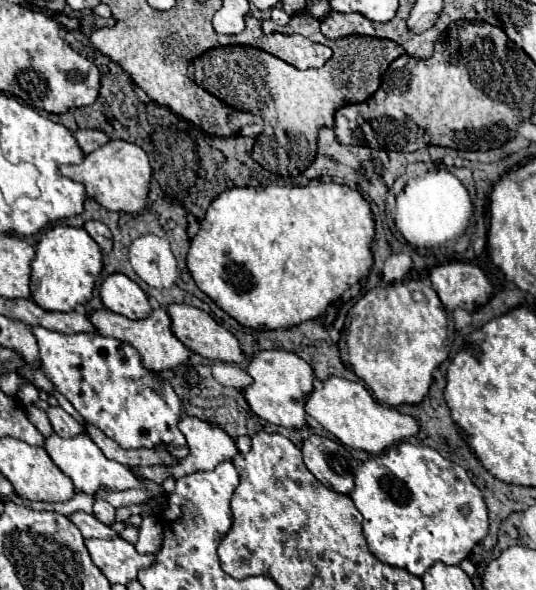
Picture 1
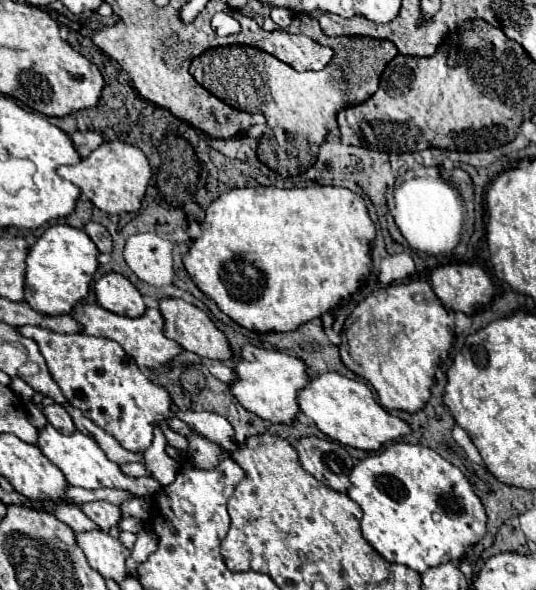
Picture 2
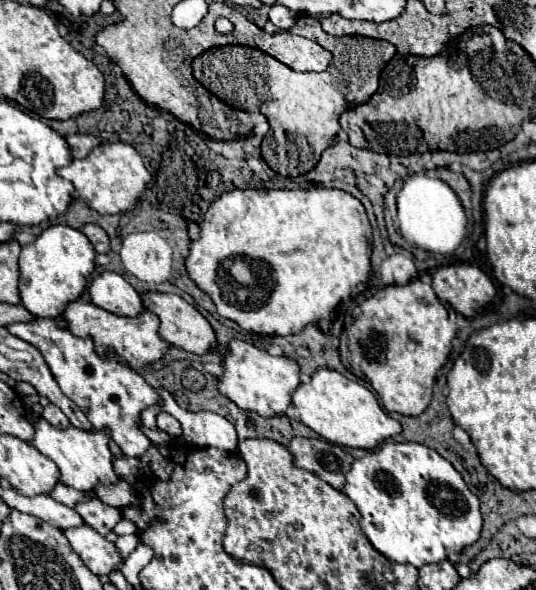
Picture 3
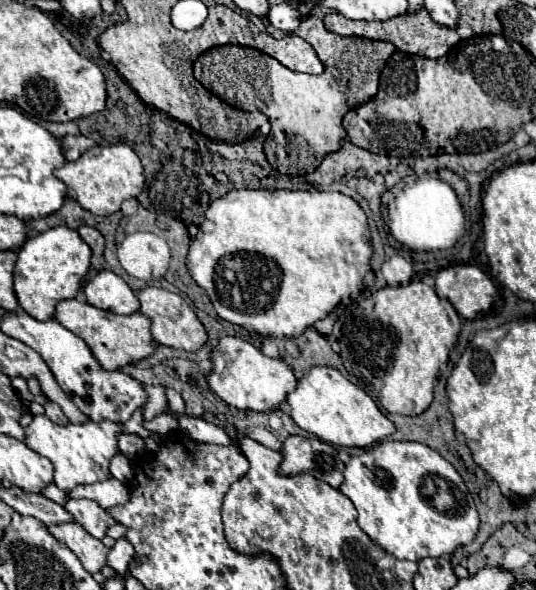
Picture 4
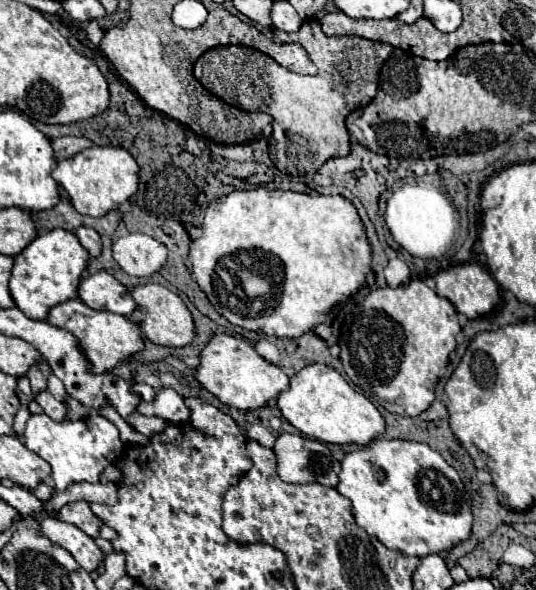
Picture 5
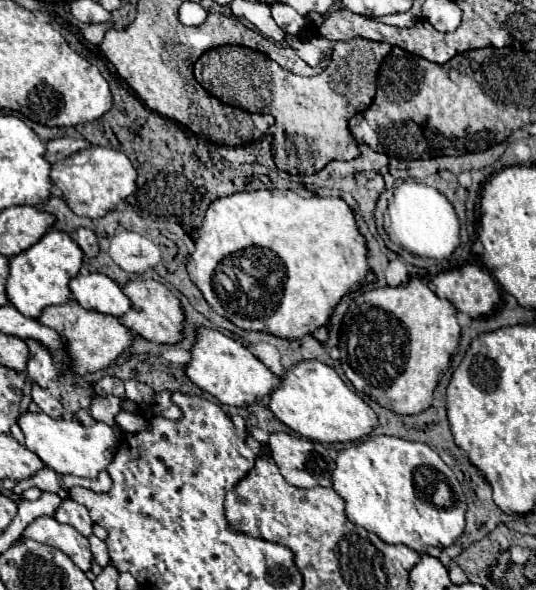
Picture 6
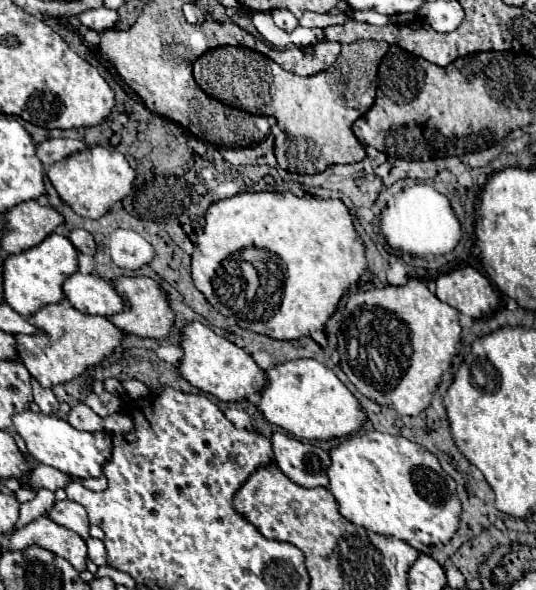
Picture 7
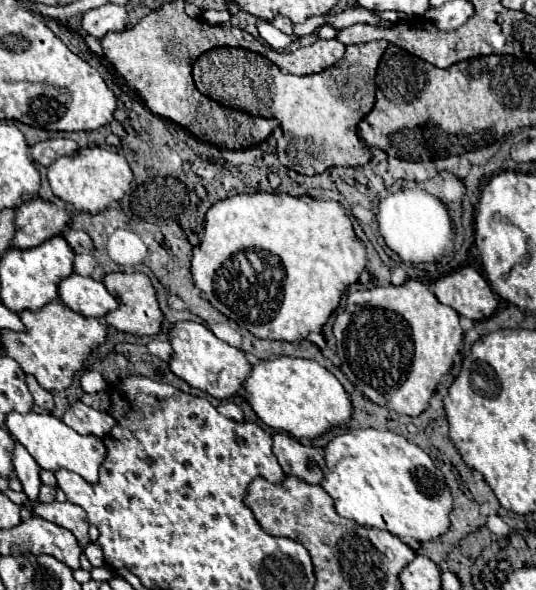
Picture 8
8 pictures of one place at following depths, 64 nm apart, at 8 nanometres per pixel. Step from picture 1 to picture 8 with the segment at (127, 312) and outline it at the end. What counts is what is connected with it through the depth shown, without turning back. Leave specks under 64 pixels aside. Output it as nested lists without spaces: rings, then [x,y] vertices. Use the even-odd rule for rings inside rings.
[[[70,274],[68,278],[64,278],[58,290],[60,300],[82,316],[104,318],[108,312],[120,306],[102,282],[94,278],[84,278],[80,274]]]

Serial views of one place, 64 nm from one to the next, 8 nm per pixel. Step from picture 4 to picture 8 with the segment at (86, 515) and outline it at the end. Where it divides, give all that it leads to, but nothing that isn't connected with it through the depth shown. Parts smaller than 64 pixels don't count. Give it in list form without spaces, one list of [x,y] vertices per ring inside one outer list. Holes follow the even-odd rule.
[[[50,502],[50,504],[36,504],[34,514],[40,518],[46,518],[66,530],[70,530],[78,542],[82,546],[86,546],[88,540],[88,520],[86,520],[86,512],[72,504],[72,502]]]

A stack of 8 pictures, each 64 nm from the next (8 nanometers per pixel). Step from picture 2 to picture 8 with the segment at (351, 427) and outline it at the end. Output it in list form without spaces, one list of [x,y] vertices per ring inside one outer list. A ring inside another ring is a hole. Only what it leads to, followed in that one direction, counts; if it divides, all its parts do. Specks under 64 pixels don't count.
[[[288,356],[266,360],[252,368],[244,388],[250,394],[252,410],[264,424],[286,430],[296,438],[318,438],[330,428],[348,428],[352,420],[352,402],[344,386],[316,360]]]

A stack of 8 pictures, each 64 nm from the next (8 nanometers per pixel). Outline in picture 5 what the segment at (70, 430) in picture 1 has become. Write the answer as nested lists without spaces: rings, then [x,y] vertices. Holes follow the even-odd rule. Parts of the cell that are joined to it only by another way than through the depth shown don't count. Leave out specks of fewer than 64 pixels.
[[[48,390],[36,394],[36,402],[44,408],[44,412],[54,420],[54,422],[62,422],[66,418],[66,408],[60,400],[56,400]]]

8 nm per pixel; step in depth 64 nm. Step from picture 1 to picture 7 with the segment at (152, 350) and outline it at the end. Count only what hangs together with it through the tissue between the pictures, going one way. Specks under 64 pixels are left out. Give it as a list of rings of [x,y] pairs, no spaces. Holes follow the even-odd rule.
[[[68,300],[58,304],[48,304],[28,318],[30,324],[44,330],[44,336],[22,336],[18,334],[18,352],[28,368],[30,376],[36,378],[44,388],[68,382],[84,374],[90,366],[98,366],[106,356],[110,356],[122,342],[124,332],[116,328],[106,316],[90,316],[78,312]]]

